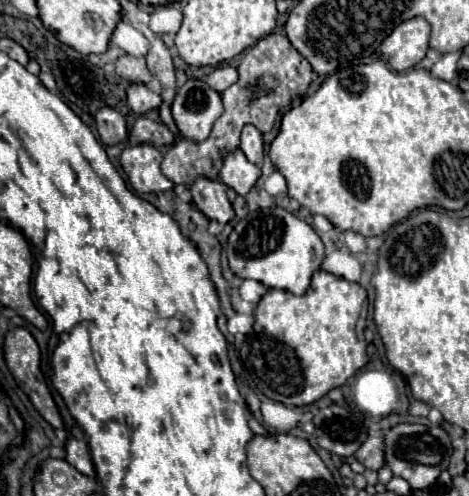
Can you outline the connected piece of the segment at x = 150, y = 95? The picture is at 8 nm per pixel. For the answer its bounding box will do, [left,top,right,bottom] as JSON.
[126,84,162,114]

